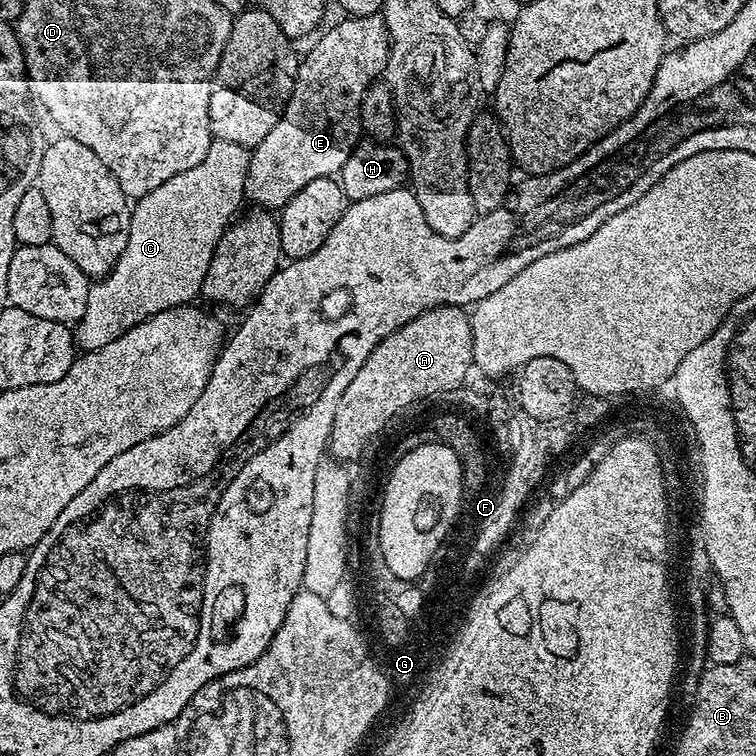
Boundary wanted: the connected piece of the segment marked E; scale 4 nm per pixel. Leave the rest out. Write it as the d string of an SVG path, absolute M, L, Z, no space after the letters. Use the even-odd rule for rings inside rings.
M383 15L367 16L366 18L358 18L357 16L349 16L341 19L341 24L336 24L312 49L305 55L300 62L300 68L296 72L296 81L294 82L294 90L291 98L286 102L284 113L278 118L278 122L274 122L274 130L270 130L270 134L266 134L266 138L262 138L262 142L258 142L256 147L251 149L249 158L249 172L245 180L245 197L250 201L253 200L255 207L260 210L283 210L290 202L290 198L294 198L294 194L298 194L298 190L302 190L302 186L310 186L310 182L314 182L314 178L326 178L327 176L335 177L342 170L342 166L346 162L346 158L350 158L352 151L356 149L357 144L362 139L362 129L360 126L360 107L362 106L362 98L366 94L366 90L372 84L377 83L384 75L384 67L388 65L388 49L390 41L388 38L388 27L384 21Z

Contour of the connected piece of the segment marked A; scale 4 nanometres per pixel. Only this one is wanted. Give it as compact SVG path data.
M436 307L384 338L366 358L362 369L358 370L338 400L330 438L334 441L335 455L344 463L351 463L358 458L368 438L400 406L422 396L426 390L444 390L444 378L446 382L460 382L468 360L466 336L468 328L460 312Z

